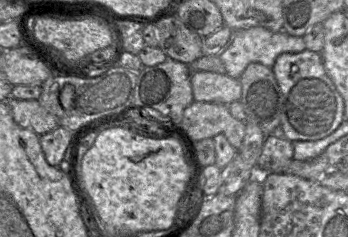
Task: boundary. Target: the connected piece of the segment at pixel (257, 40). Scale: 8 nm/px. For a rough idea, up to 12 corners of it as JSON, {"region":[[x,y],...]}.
{"region":[[263,27],[233,30],[219,56],[192,71],[240,79],[246,67],[272,69],[282,53],[306,49],[303,37]]}

